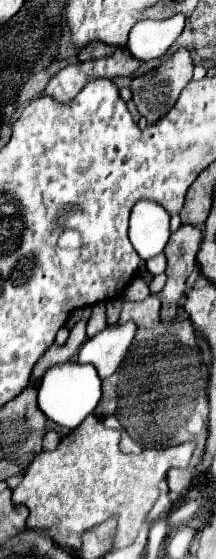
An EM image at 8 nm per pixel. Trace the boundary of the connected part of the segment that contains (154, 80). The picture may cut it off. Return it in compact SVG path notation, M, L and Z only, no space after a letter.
M180 49L174 57L170 57L166 63L162 63L162 67L158 67L158 69L152 71L152 73L140 75L140 77L136 77L136 79L132 81L132 85L130 85L132 95L134 95L132 99L134 99L134 103L136 103L136 107L138 107L138 111L140 111L140 115L146 119L148 125L152 125L152 123L156 123L158 119L162 119L164 113L168 113L168 111L174 107L174 103L176 103L180 91L190 83L192 73L194 73L194 63L192 63L192 59L190 59L190 53L188 53L186 49Z

